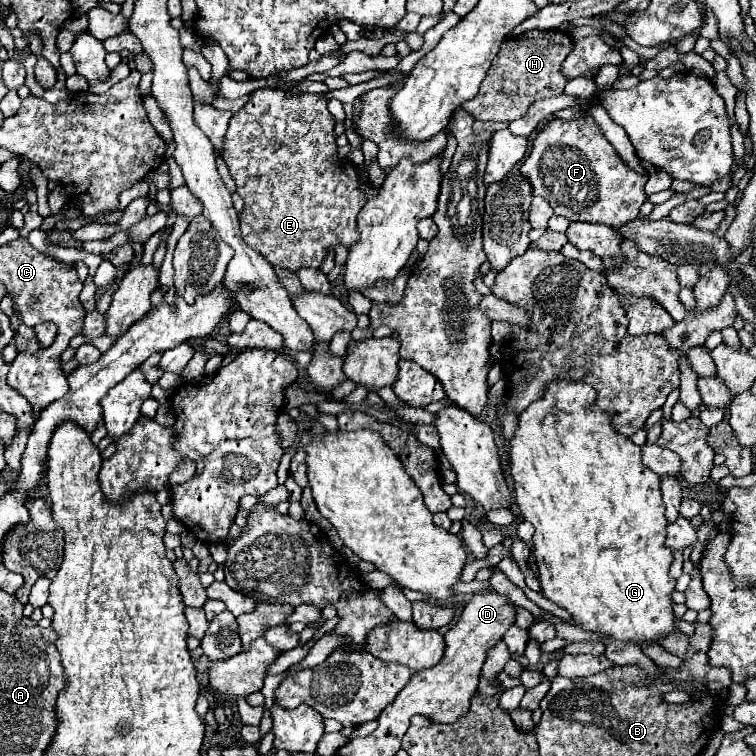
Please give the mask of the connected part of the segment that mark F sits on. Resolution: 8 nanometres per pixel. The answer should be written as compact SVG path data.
M586 112L578 120L548 122L536 136L520 174L530 182L532 194L542 196L554 214L566 216L572 222L602 222L612 228L640 216L640 206L648 200L644 194L646 176L636 176L622 160L610 142Z

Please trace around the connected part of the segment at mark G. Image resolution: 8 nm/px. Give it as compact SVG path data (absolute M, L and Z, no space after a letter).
M568 378L552 380L552 384L546 386L544 396L536 402L532 402L522 414L518 414L518 426L510 440L510 472L514 480L516 490L516 504L524 516L534 528L534 550L538 562L538 578L542 592L548 600L558 604L560 608L568 610L572 614L572 624L578 624L584 630L606 634L602 644L608 644L612 640L628 640L628 642L660 642L662 636L666 636L670 630L676 630L674 626L674 610L670 594L674 590L674 580L668 576L670 564L672 564L672 550L666 546L666 526L664 520L664 502L660 492L660 476L656 476L648 466L642 464L642 448L632 444L632 440L624 434L618 434L612 426L612 418L608 412L596 406L596 390L588 386L586 382L572 382Z

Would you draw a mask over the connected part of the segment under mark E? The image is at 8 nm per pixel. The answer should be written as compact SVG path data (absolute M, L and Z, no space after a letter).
M276 88L252 92L250 102L230 120L222 158L236 180L238 194L244 198L244 212L240 214L242 238L272 266L280 264L292 272L300 268L318 270L326 254L336 250L336 244L344 244L350 250L360 240L356 216L368 198L360 188L358 166L338 156L334 116L328 112L324 96L308 92L300 96L288 96L288 92Z

